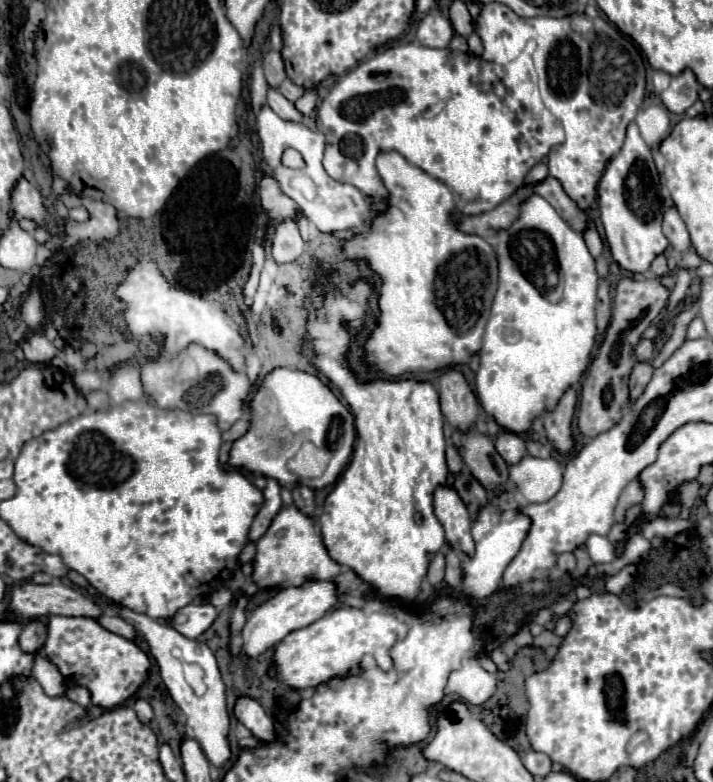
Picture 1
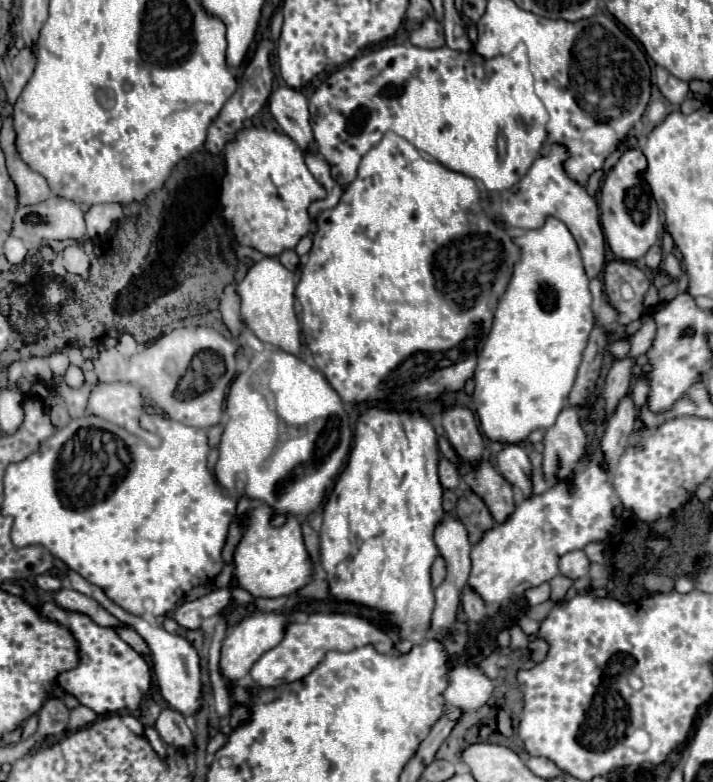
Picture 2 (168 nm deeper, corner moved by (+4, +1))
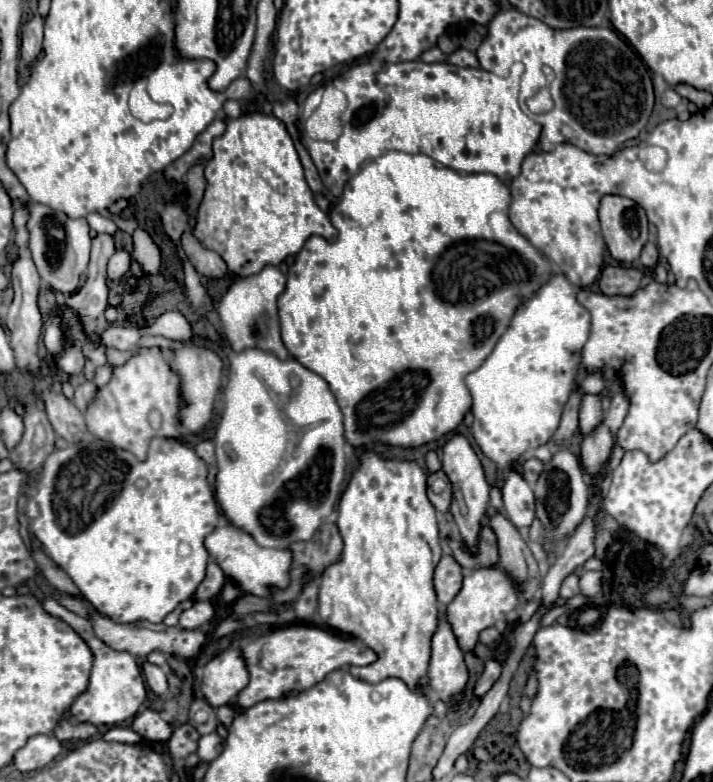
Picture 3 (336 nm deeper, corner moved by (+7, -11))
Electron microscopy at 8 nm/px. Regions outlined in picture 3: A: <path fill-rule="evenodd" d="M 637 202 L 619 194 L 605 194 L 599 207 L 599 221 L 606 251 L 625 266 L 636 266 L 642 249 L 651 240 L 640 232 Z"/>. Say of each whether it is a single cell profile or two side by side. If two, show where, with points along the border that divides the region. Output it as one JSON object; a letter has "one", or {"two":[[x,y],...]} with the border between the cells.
{"A":"one"}

